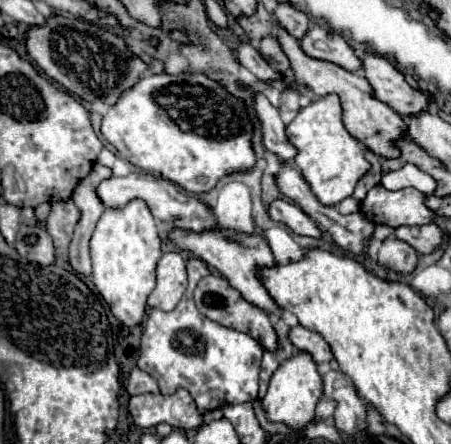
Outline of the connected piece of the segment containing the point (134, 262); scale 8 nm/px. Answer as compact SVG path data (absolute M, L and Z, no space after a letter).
M132 199L120 209L106 209L92 233L90 255L92 255L92 281L104 301L110 305L116 319L128 327L138 325L146 317L146 299L156 285L156 263L162 257L162 239L156 231L156 221L142 199Z

